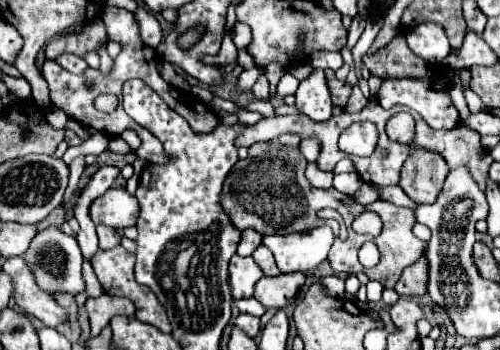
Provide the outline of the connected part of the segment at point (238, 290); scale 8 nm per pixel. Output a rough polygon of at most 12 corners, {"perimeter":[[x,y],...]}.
{"perimeter":[[241,256],[229,262],[231,296],[251,298],[263,276],[257,262]]}

